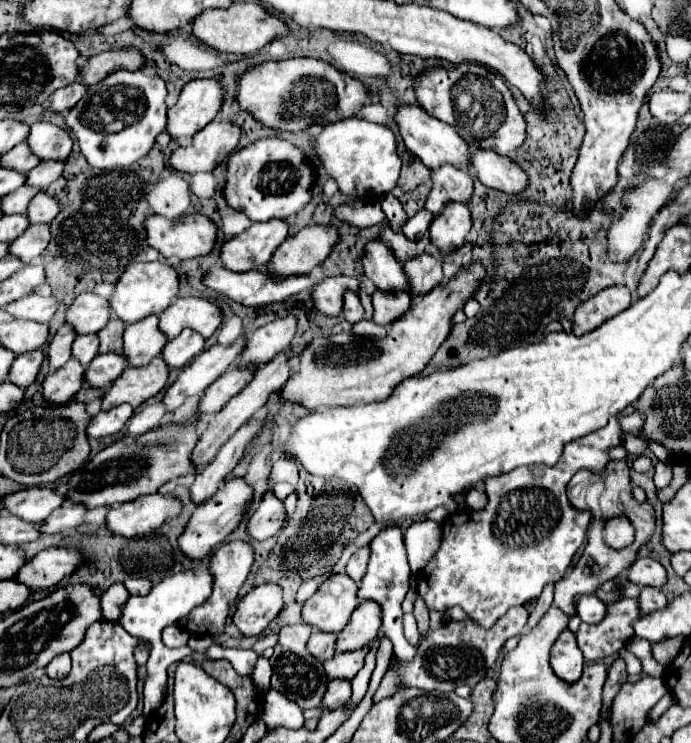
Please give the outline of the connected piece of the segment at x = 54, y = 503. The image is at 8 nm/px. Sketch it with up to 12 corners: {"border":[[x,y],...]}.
{"border":[[29,487],[7,495],[7,513],[43,521],[67,499],[51,487]]}

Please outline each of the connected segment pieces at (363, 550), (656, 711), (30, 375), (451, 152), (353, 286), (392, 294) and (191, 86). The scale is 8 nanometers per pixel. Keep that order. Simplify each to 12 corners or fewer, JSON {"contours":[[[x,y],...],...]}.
{"contours":[[[369,545],[359,547],[347,563],[347,573],[355,583],[363,579]],[[667,695],[653,707],[647,721],[657,721],[671,705],[673,695]],[[43,349],[19,355],[9,381],[19,387],[35,383]],[[399,107],[405,147],[429,169],[469,169],[471,147],[421,107]],[[327,277],[311,289],[315,307],[337,317],[345,291],[359,291],[355,277]],[[409,291],[373,293],[373,321],[393,323],[411,307]],[[219,79],[189,81],[167,133],[193,137],[225,101]]]}

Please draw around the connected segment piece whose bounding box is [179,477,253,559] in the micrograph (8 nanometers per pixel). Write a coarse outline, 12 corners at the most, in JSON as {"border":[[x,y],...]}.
{"border":[[227,479],[193,511],[181,551],[203,559],[239,527],[253,487]]}

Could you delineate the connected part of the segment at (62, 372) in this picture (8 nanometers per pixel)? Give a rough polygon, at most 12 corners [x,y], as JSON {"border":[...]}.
{"border":[[71,359],[43,381],[49,403],[67,403],[83,387],[85,369]]}

